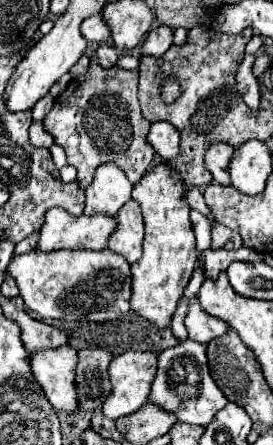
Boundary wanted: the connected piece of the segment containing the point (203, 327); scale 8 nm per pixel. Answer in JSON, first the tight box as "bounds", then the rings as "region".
{"bounds":[185,299,229,343],"region":[[[193,299],[189,305],[189,313],[185,317],[185,327],[187,327],[189,339],[199,341],[199,343],[209,343],[229,331],[229,325],[225,325],[225,321],[221,321],[217,317],[207,315],[199,307],[197,299]]]}

